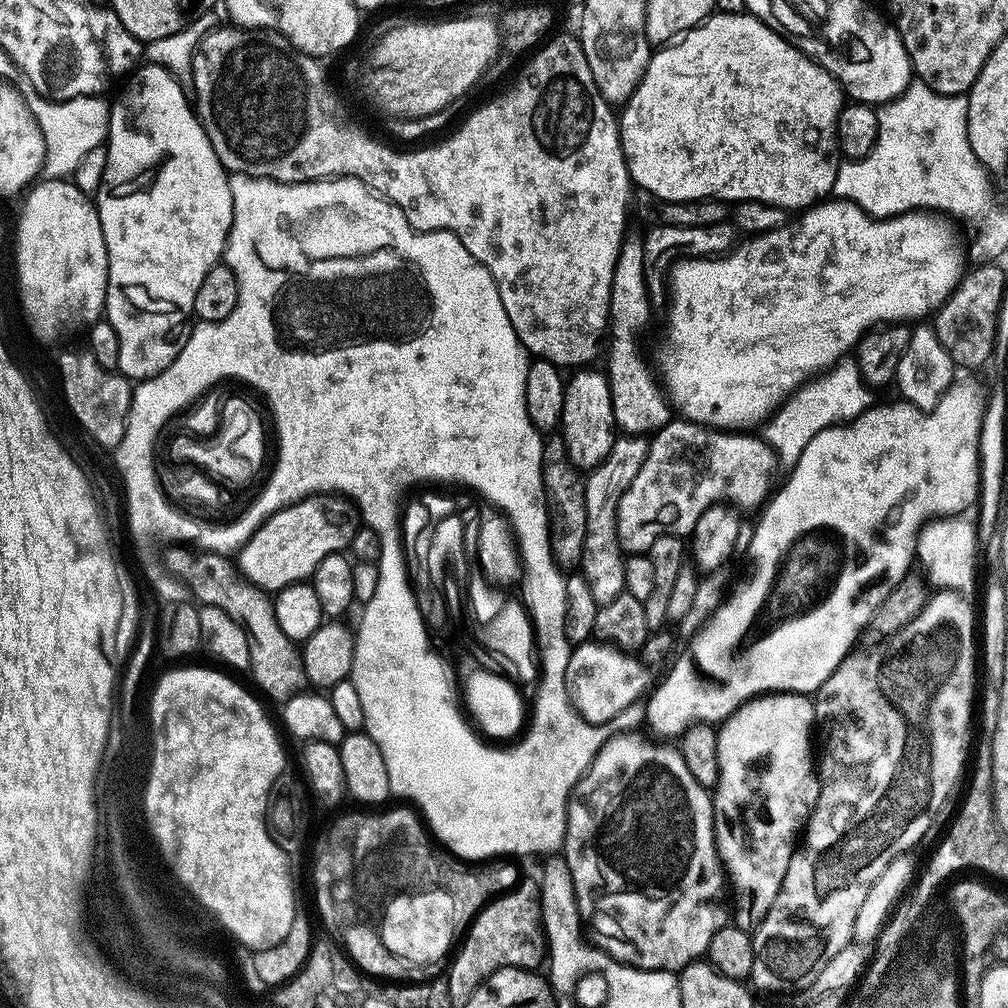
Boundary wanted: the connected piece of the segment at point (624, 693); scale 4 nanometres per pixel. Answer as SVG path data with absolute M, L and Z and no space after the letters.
M585 642L575 645L568 658L568 694L582 719L591 724L608 724L640 695L645 695L648 672L649 669L635 655L625 654L603 642Z

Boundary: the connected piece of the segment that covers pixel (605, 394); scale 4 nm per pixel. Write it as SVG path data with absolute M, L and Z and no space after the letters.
M603 371L579 372L564 385L564 409L560 423L567 459L581 470L591 470L608 457L618 432L607 375Z

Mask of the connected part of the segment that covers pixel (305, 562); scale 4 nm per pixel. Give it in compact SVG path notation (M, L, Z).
M313 494L268 517L239 549L241 573L269 594L279 592L288 584L307 581L322 558L335 552L343 553L356 532L354 525L344 524L336 500L339 499L332 494Z

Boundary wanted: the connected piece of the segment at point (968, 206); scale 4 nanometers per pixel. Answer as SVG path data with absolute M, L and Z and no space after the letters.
M919 82L908 85L908 89L895 100L879 105L878 138L868 156L861 160L841 163L831 191L833 197L857 204L863 212L873 218L889 218L917 210L954 211L975 210L984 204L984 176L968 152L968 97L943 96L930 86Z

